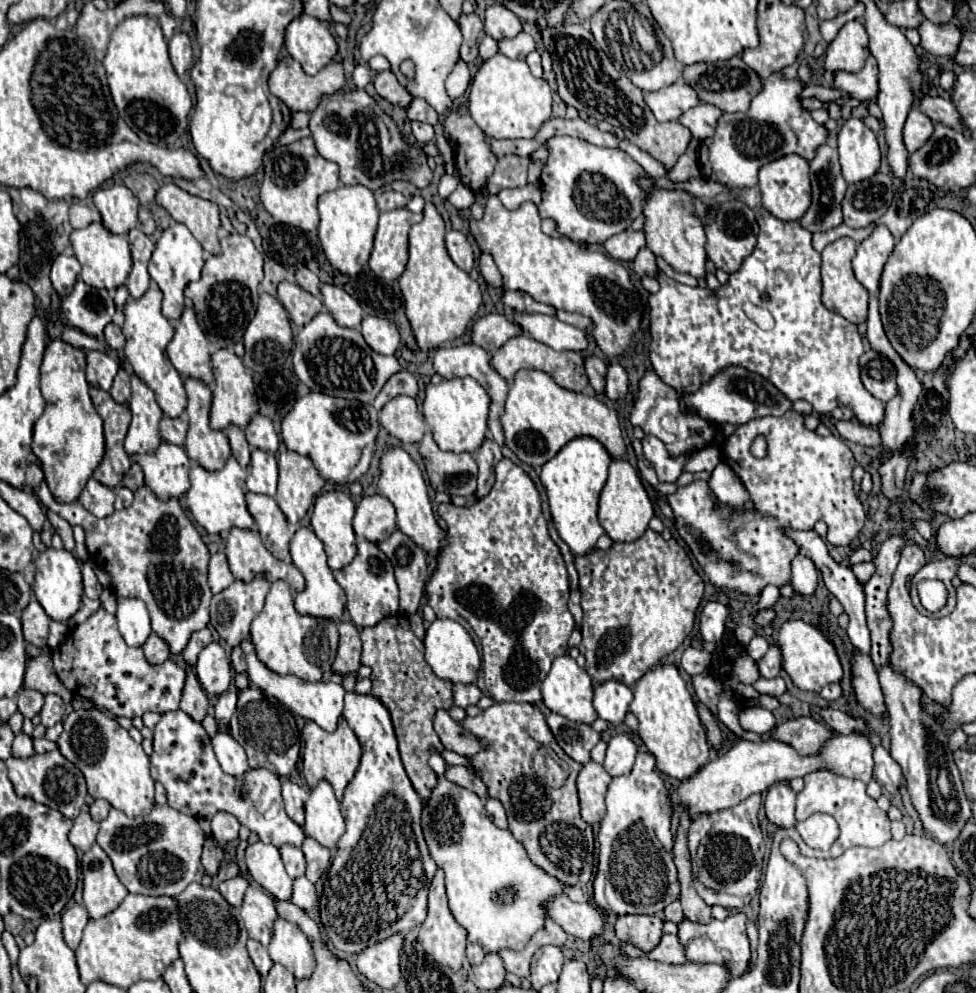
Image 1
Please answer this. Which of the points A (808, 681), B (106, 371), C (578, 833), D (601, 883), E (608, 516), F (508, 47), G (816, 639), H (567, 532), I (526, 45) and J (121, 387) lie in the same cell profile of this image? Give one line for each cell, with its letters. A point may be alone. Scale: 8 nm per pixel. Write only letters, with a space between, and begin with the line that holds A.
A G
B
C
D
E
F I
H
J

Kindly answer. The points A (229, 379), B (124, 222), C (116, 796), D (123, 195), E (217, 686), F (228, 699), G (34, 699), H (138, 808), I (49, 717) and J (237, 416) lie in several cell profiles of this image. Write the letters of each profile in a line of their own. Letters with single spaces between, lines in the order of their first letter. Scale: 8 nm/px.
A J
B D
C H
E
F
G
I

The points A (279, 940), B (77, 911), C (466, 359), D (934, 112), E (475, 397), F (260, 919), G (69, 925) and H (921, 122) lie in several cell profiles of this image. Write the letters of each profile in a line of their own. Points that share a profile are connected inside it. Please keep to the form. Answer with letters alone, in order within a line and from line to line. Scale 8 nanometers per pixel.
A
B G
C
D
E
F
H

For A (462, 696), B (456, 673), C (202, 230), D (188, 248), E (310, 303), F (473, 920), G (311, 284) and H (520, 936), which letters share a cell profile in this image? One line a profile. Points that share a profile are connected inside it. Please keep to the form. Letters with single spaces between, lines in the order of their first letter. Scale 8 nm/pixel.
A
B
C
D
E
F H
G

